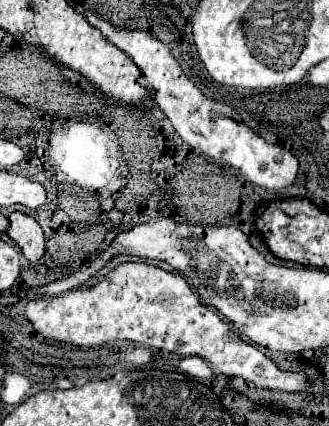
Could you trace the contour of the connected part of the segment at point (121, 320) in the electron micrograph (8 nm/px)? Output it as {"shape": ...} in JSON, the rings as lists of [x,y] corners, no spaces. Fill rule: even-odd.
{"shape":[[[122,262],[114,270],[110,270],[98,284],[94,286],[82,286],[68,290],[62,296],[52,298],[40,298],[30,300],[26,304],[24,312],[26,320],[34,326],[36,332],[40,332],[46,338],[54,338],[58,342],[68,342],[74,346],[102,346],[116,340],[130,340],[140,346],[160,348],[168,350],[180,356],[200,356],[208,362],[210,368],[216,368],[224,372],[226,376],[240,376],[246,382],[252,382],[260,388],[276,388],[286,392],[308,392],[312,388],[312,380],[304,372],[292,372],[292,370],[280,370],[266,354],[260,352],[258,346],[246,344],[240,334],[234,332],[232,324],[222,320],[214,310],[210,310],[206,304],[200,302],[198,294],[188,286],[188,282],[172,272],[166,272],[164,268],[144,264],[144,262]]]}

